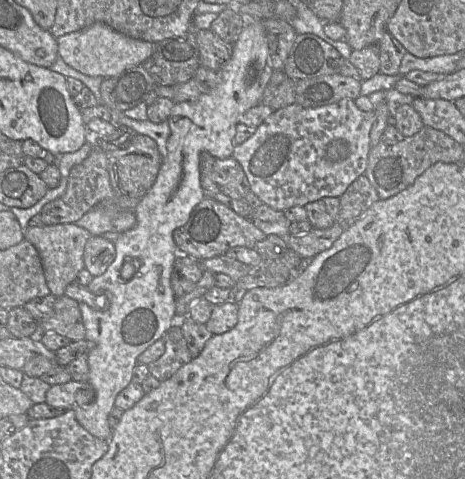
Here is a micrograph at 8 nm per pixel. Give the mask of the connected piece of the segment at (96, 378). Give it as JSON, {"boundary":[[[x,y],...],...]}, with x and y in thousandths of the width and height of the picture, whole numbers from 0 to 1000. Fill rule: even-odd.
{"boundary":[[[535,40],[510,86],[490,129],[475,142],[475,169],[419,211],[376,215],[359,248],[366,284],[359,294],[359,326],[348,330],[348,344],[333,382],[316,405],[301,415],[288,445],[295,466],[288,476],[258,486],[247,505],[249,534],[226,570],[200,580],[187,601],[196,610],[226,608],[237,624],[230,647],[206,647],[181,630],[170,630],[178,674],[185,687],[183,710],[194,718],[189,735],[189,797],[204,814],[204,835],[187,848],[159,848],[163,875],[172,887],[200,910],[232,919],[241,906],[232,868],[247,850],[252,825],[284,793],[295,749],[320,722],[351,706],[355,693],[381,672],[378,620],[368,597],[368,572],[383,520],[372,499],[372,484],[396,472],[417,434],[441,413],[430,382],[430,322],[447,317],[471,332],[499,326],[503,284],[514,248],[533,228],[559,217],[566,192],[587,152],[581,136],[578,98],[563,42]],[[284,539],[299,547],[299,562],[275,587],[258,576],[267,547]]]}

